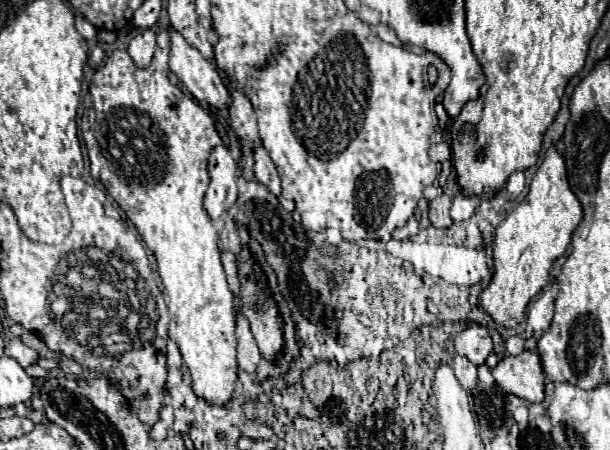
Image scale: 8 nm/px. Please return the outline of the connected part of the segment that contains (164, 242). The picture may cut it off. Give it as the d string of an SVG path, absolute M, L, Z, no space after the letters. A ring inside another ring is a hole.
M162 30L158 34L158 46L148 68L138 68L126 50L114 50L106 58L104 66L96 68L90 82L92 100L88 96L84 100L86 110L82 116L82 138L88 150L92 178L100 180L106 186L106 192L134 222L140 238L156 256L158 274L168 296L168 310L172 318L170 340L178 344L182 360L188 366L194 394L208 404L224 406L226 402L230 402L238 378L234 334L236 312L234 296L228 288L226 274L220 262L218 232L202 206L204 192L210 184L208 158L212 148L222 144L222 140L214 128L214 120L208 110L204 110L194 98L180 92L180 88L170 82L168 50L168 32Z

